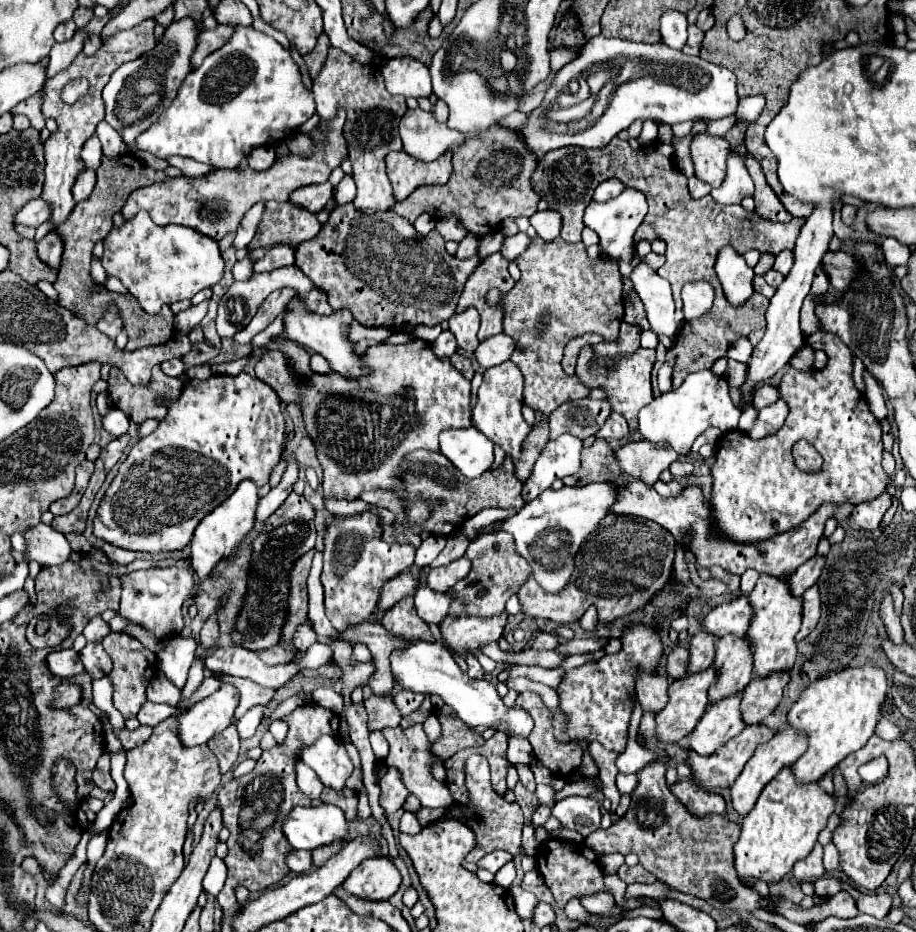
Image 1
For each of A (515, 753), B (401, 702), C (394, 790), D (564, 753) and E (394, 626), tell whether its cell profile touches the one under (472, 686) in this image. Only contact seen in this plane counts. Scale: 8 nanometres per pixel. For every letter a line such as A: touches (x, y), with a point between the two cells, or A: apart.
A: touches (516, 734)
B: touches (413, 691)
C: apart
D: touches (529, 715)
E: touches (424, 641)

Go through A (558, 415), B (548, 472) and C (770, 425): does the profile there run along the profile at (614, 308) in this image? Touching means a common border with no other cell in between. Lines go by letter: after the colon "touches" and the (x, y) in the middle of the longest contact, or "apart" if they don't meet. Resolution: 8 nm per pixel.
A: touches (556, 409)
B: touches (535, 461)
C: apart

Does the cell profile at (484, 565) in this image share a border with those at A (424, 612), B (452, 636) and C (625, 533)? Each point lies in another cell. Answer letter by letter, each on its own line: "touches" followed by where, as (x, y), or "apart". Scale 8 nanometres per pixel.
A: touches (451, 602)
B: touches (475, 616)
C: touches (522, 583)

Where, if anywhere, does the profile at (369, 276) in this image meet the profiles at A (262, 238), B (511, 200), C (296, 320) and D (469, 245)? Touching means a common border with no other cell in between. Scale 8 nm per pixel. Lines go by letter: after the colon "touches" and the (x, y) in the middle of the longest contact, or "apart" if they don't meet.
A: touches (309, 239)
B: touches (402, 217)
C: touches (349, 311)
D: touches (464, 258)

